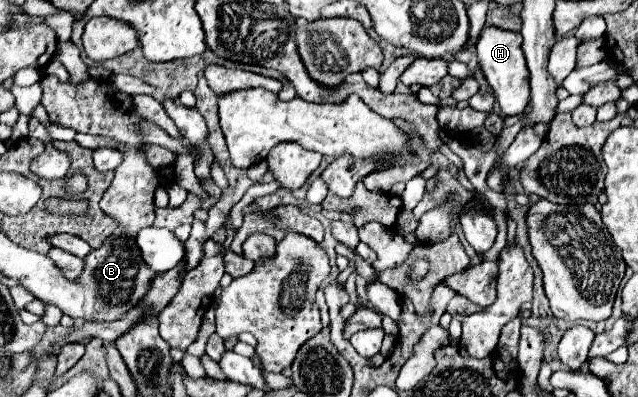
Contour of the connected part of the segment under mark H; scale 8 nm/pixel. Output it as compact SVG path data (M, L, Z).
M487 27L483 29L475 47L479 57L479 67L483 69L485 79L491 85L501 111L505 115L521 115L529 105L529 71L521 51L521 35L497 27Z

